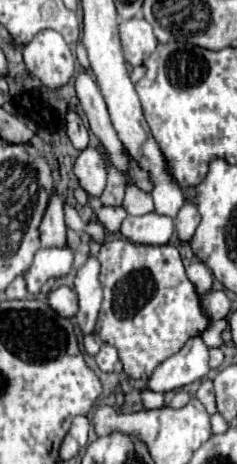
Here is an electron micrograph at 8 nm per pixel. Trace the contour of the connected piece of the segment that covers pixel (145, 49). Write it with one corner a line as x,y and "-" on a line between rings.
130,18
120,24
120,42
128,64
142,64
156,48
156,36
152,26
144,18

